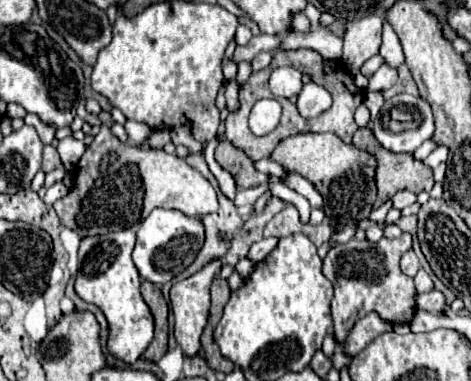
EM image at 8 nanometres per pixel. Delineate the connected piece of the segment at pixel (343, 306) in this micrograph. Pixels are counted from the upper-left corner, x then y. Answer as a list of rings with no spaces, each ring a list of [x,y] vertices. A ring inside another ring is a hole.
[[[402,233],[398,239],[382,237],[378,243],[370,243],[368,239],[358,241],[354,237],[348,243],[338,243],[330,247],[328,255],[322,261],[322,273],[334,285],[332,317],[334,337],[338,345],[348,339],[354,323],[372,311],[392,325],[410,323],[414,319],[416,289],[412,279],[400,271],[400,259],[410,247],[412,237],[408,233]]]

